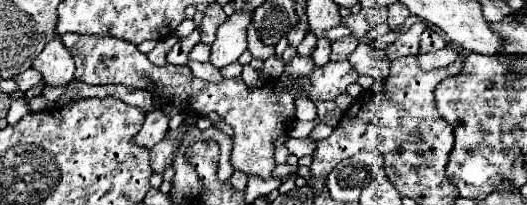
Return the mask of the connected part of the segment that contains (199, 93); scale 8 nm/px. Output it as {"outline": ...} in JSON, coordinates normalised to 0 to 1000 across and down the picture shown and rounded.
{"outline":[[[123,161],[116,171],[120,220],[131,239],[139,298],[142,298],[142,385],[157,405],[173,395],[214,395],[237,424],[252,434],[275,434],[290,454],[294,473],[321,493],[328,522],[336,522],[355,571],[385,571],[389,551],[416,551],[446,639],[442,668],[442,727],[438,795],[450,834],[461,834],[469,854],[484,854],[495,873],[514,873],[518,824],[526,815],[518,746],[522,707],[518,688],[548,639],[548,600],[560,571],[560,512],[556,512],[556,454],[548,454],[533,395],[507,405],[491,434],[469,434],[457,376],[450,385],[423,385],[419,405],[397,405],[385,385],[374,385],[359,317],[290,317],[279,268],[271,268],[260,220],[249,220],[241,200],[226,200],[218,180],[165,180],[165,171],[142,171]]]}

